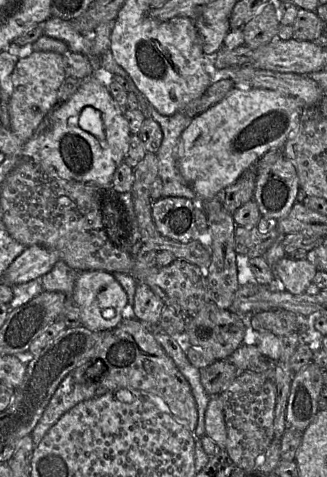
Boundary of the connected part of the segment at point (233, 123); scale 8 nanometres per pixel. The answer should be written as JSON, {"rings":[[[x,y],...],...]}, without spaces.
{"rings":[[[234,87],[220,102],[194,117],[180,136],[177,164],[201,200],[198,203],[234,184],[270,149],[283,145],[297,128],[302,110],[298,101],[278,91]]]}

